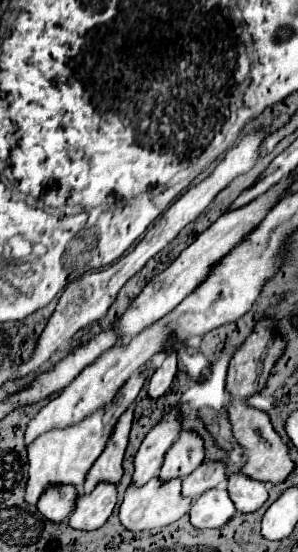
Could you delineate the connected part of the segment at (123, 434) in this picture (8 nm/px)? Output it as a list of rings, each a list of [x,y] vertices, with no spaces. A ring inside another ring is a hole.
[[[132,407],[130,411],[126,411],[126,415],[122,415],[114,435],[110,437],[110,443],[106,445],[106,451],[98,457],[98,463],[94,463],[94,467],[90,469],[90,475],[86,475],[86,483],[82,485],[82,491],[86,495],[92,493],[92,489],[98,483],[118,485],[122,477],[122,459],[124,459],[124,451],[128,445],[130,425],[132,425]]]

